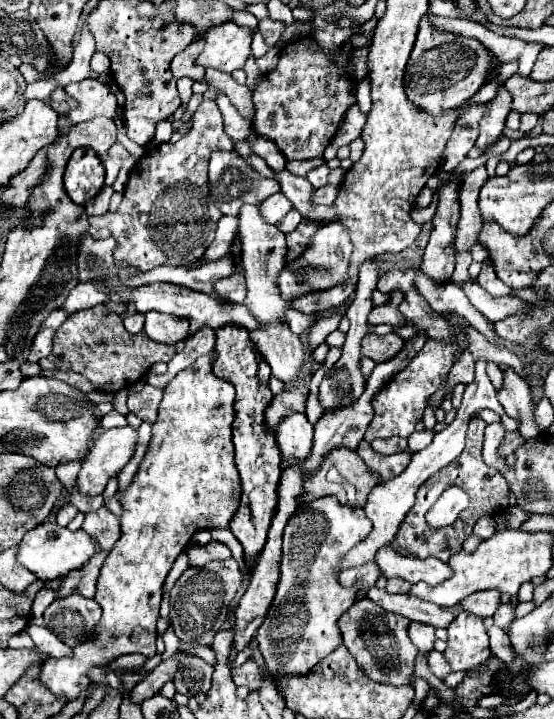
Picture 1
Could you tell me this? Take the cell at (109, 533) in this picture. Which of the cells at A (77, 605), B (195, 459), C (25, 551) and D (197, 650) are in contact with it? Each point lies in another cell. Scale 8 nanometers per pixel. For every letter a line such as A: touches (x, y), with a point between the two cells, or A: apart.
A: apart
B: touches (120, 535)
C: touches (92, 537)
D: apart

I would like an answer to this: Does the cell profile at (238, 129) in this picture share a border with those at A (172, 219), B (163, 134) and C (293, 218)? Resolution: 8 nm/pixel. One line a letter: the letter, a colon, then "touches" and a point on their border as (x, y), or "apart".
A: touches (222, 121)
B: apart
C: apart

